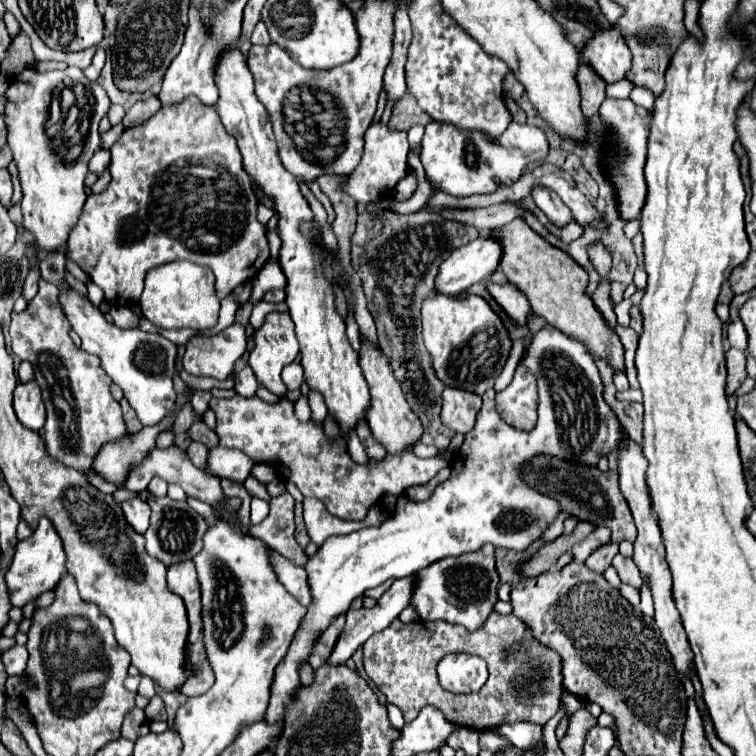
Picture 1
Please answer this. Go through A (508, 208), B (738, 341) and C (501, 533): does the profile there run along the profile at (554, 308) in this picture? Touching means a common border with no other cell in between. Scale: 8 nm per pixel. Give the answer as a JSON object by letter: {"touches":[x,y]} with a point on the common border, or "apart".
{"A":{"touches":[509,222]},"B":"apart","C":{"touches":[570,337]}}

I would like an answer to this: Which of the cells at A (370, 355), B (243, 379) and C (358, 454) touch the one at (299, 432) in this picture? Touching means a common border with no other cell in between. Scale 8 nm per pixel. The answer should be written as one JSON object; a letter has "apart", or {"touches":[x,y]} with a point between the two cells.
{"A":{"touches":[398,454]},"B":{"touches":[244,396]},"C":{"touches":[353,459]}}

